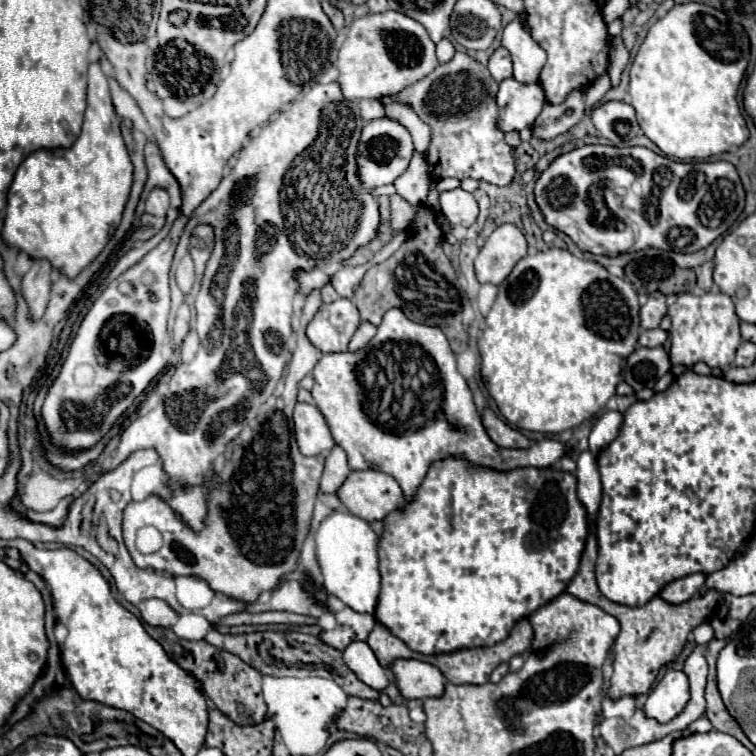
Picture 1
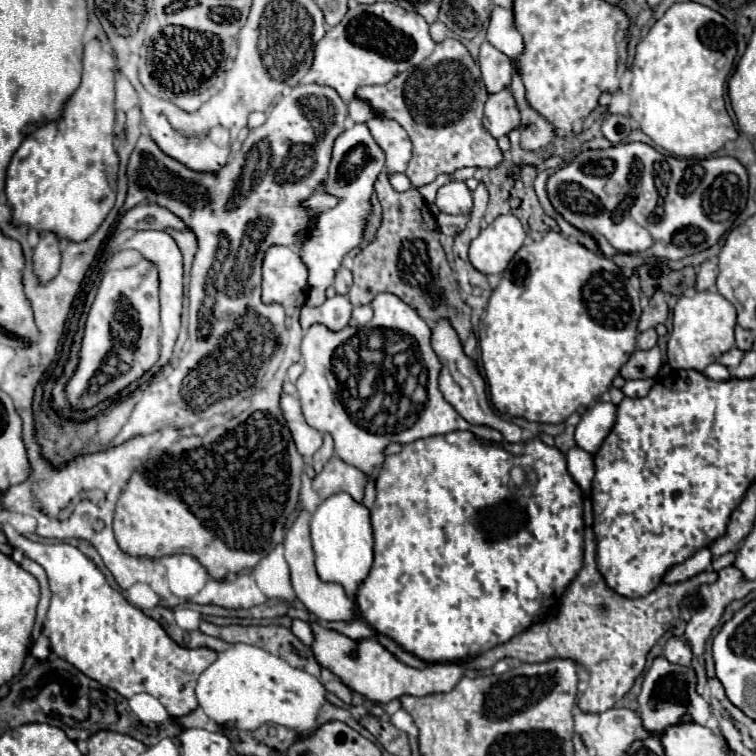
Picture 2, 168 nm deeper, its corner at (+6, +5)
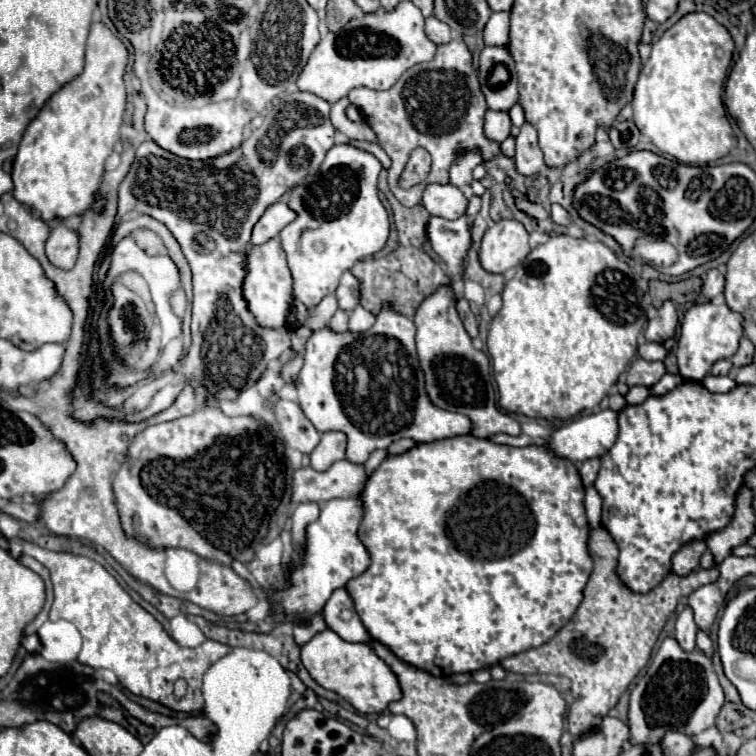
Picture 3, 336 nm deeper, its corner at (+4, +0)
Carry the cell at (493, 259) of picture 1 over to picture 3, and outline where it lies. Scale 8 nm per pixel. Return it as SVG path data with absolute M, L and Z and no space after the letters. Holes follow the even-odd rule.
M501 219L485 231L479 251L481 267L489 273L505 273L529 255L529 233L515 219Z

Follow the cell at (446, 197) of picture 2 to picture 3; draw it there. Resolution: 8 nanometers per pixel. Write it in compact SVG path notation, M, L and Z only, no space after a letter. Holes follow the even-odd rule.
M429 185L423 191L421 205L429 211L429 215L457 219L467 209L467 197L455 185Z

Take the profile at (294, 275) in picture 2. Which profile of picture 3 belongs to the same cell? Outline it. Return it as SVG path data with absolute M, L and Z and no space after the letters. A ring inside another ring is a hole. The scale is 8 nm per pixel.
M269 239L263 245L257 245L249 251L247 263L245 263L247 275L243 283L243 295L247 301L249 311L253 313L255 321L261 327L269 329L279 329L279 327L289 327L289 313L293 307L293 279L291 271L287 267L287 257L283 247L279 245L277 239Z

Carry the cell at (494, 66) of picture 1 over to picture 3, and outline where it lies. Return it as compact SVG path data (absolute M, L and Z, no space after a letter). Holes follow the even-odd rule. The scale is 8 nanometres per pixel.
M485 47L481 51L479 83L493 111L509 111L519 101L515 63L505 47Z

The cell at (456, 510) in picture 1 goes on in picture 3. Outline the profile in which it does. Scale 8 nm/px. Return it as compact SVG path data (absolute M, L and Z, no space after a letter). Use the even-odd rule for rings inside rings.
M461 435L433 443L417 443L413 449L401 455L389 455L365 481L359 499L363 505L359 539L365 545L371 563L367 571L351 579L345 589L353 599L355 611L367 633L371 633L375 641L385 643L401 661L417 669L429 671L437 677L449 677L453 673L473 673L485 667L493 667L505 657L547 643L571 619L583 601L583 589L593 571L593 561L587 551L589 523L583 507L585 489L577 465L555 457L547 447L509 447L497 445L489 439L477 439L473 435Z

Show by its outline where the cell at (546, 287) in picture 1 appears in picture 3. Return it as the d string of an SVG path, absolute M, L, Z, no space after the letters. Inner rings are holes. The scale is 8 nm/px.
M551 235L547 239L547 243L535 247L529 253L529 257L521 265L517 265L517 271L515 271L513 279L509 279L505 283L503 307L493 317L489 337L487 337L487 349L489 349L489 355L491 355L495 381L499 385L501 407L509 413L521 413L521 415L527 415L527 417L541 417L541 419L571 419L573 415L577 415L581 411L589 411L589 409L597 407L601 403L601 399L609 395L611 387L617 383L619 375L627 369L627 365L633 361L633 357L637 353L637 337L647 323L647 317L641 309L641 299L643 299L643 295L637 291L637 285L635 285L635 271L625 261L621 261L601 241L591 241L591 239L585 239L585 237L575 239L575 237L569 237L569 235Z

